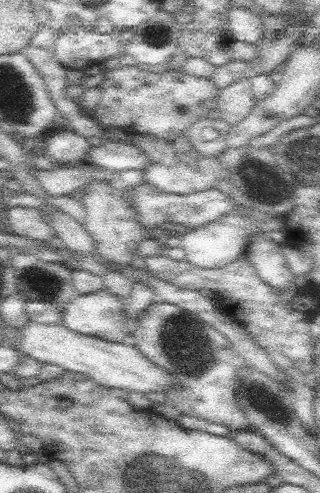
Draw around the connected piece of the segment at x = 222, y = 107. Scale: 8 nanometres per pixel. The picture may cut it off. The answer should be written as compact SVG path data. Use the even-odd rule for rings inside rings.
M246 75L220 90L215 114L232 127L250 115L255 102L251 78Z

